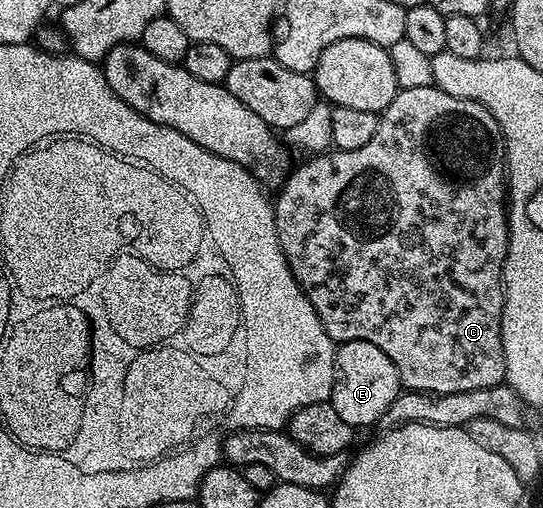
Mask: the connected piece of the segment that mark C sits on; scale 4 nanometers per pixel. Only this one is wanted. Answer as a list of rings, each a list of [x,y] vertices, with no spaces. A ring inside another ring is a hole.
[[[425,86],[424,88],[399,89],[398,95],[388,104],[388,108],[383,110],[376,128],[376,136],[364,144],[364,148],[352,148],[351,150],[334,150],[325,154],[315,154],[305,159],[307,162],[298,167],[286,180],[282,186],[282,191],[278,194],[278,199],[273,199],[274,223],[276,224],[276,236],[280,240],[280,248],[290,265],[292,276],[300,284],[300,288],[308,296],[312,308],[320,316],[320,324],[324,324],[324,332],[336,343],[346,341],[367,341],[374,344],[385,353],[396,366],[399,372],[399,380],[406,390],[419,390],[421,394],[451,394],[452,392],[472,392],[476,388],[492,388],[503,385],[506,377],[506,361],[504,360],[504,319],[502,309],[504,308],[504,292],[502,291],[502,269],[504,260],[508,252],[508,240],[510,239],[510,219],[508,217],[508,175],[506,173],[506,139],[500,128],[500,124],[478,102],[473,102],[470,98],[460,96],[448,96],[438,86]]]

